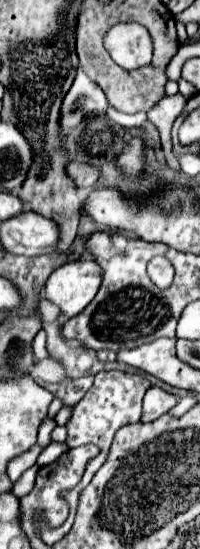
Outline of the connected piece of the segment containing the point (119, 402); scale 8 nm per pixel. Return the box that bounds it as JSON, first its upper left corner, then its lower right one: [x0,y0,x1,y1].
[65,370,151,452]

